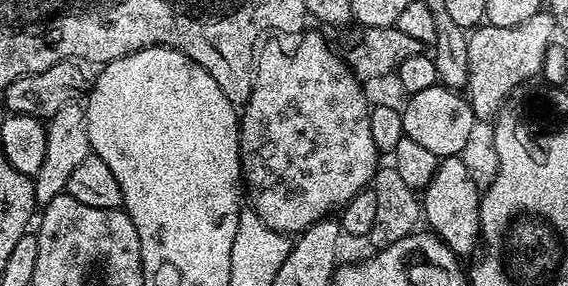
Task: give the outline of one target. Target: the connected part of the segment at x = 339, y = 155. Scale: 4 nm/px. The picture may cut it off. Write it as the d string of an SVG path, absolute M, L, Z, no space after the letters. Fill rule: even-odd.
M307 30L297 36L297 39L299 38L298 44L291 51L285 51L282 47L264 48L265 46L263 46L261 48L254 68L252 93L248 97L246 104L241 108L238 129L238 152L242 158L244 191L245 194L250 194L249 206L260 217L260 221L264 221L264 225L268 225L268 229L276 229L281 235L291 237L306 231L322 219L341 212L346 203L352 201L352 197L356 197L356 193L365 191L371 186L374 173L380 166L380 160L378 160L380 159L380 153L376 149L376 141L372 141L372 129L368 129L371 104L366 103L366 95L362 92L363 84L350 72L350 67L346 64L345 58L341 54L337 55L330 48L329 41L320 32L309 31Z

